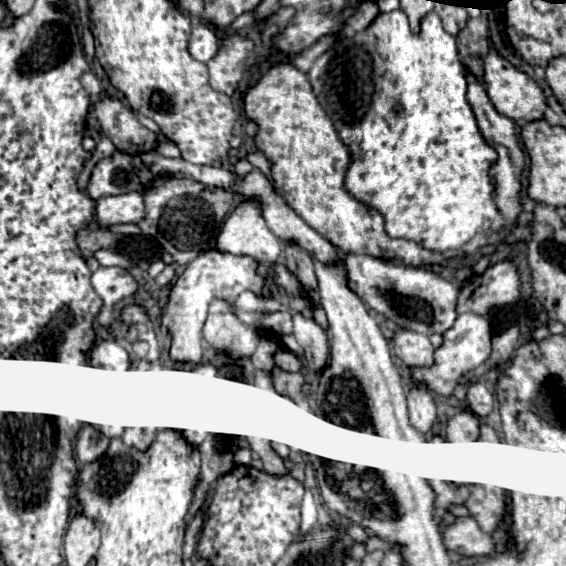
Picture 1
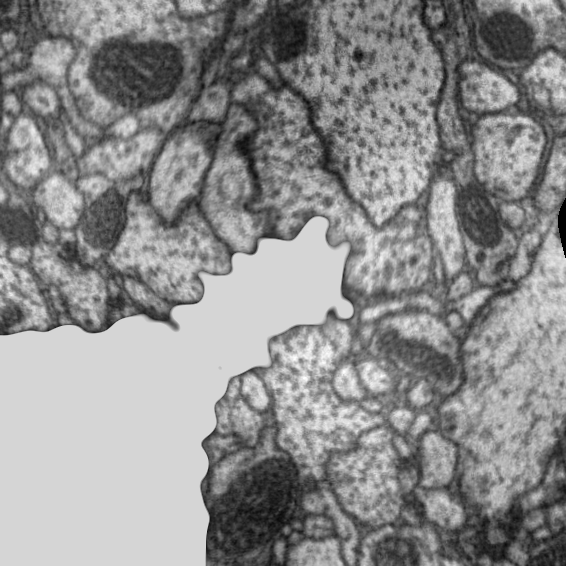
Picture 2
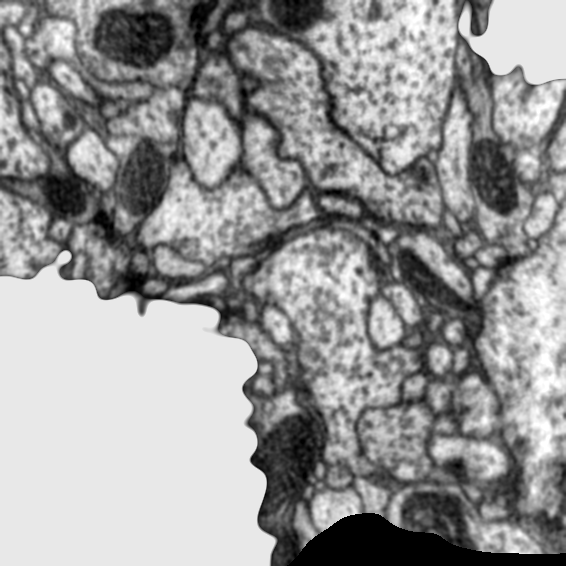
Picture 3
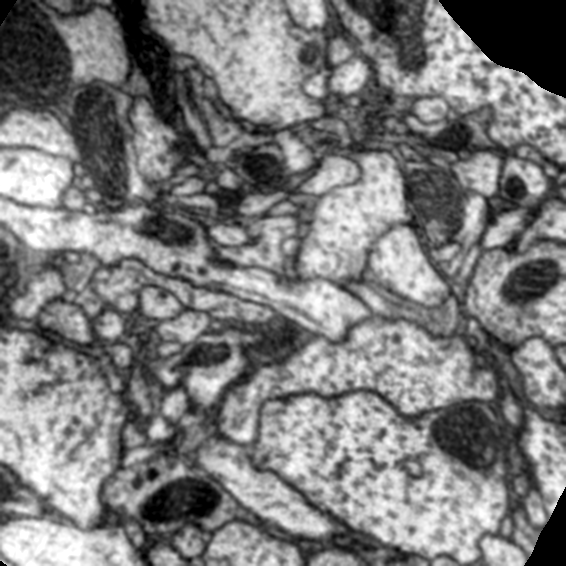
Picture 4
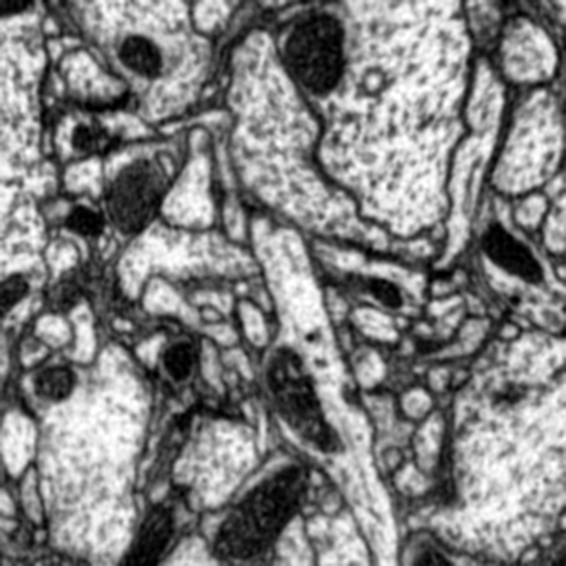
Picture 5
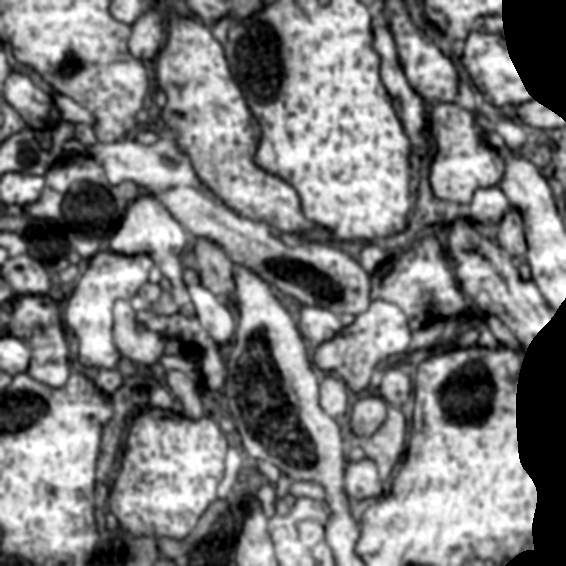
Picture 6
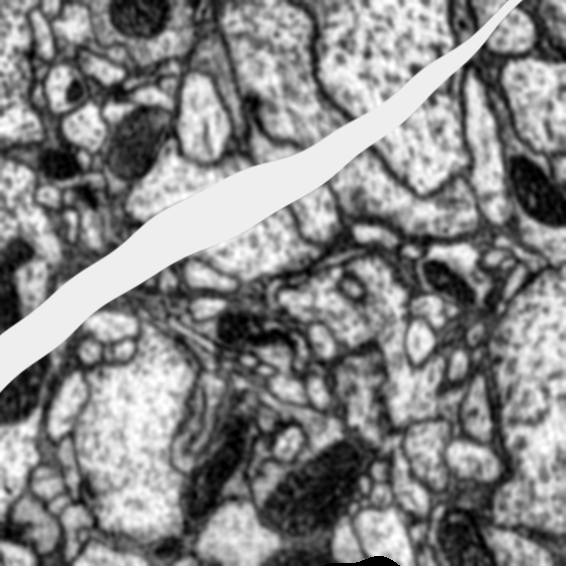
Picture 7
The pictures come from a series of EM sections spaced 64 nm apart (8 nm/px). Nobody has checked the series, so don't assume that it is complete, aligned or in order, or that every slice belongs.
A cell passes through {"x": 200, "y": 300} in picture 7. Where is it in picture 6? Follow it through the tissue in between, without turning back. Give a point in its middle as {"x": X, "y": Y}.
{"x": 108, "y": 381}

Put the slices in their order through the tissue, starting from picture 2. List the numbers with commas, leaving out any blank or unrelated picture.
2, 3, 7, 4, 5, 1, 6

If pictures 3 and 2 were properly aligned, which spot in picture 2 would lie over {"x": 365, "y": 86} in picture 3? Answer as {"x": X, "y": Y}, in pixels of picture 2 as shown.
{"x": 352, "y": 130}

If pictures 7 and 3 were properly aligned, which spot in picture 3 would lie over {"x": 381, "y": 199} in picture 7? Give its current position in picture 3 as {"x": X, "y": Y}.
{"x": 356, "y": 177}

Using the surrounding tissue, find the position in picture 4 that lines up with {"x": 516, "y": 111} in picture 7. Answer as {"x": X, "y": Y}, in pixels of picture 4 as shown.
{"x": 258, "y": 538}

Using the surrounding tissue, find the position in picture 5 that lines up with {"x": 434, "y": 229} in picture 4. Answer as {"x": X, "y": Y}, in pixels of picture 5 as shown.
{"x": 154, "y": 182}

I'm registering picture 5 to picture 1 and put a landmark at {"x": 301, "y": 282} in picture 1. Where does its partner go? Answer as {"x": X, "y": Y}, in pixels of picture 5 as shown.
{"x": 239, "y": 256}

